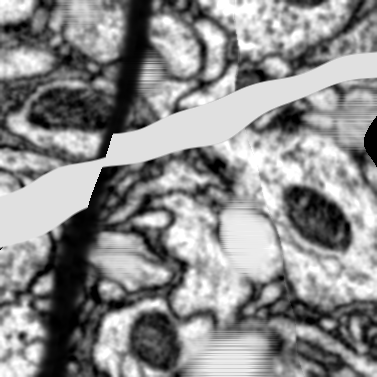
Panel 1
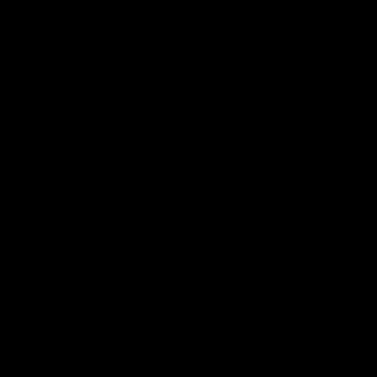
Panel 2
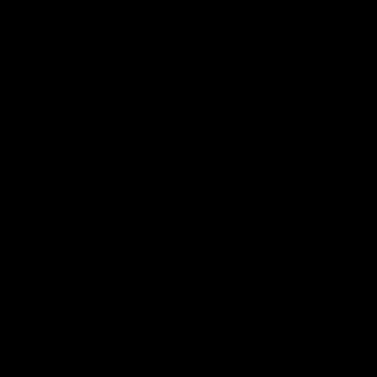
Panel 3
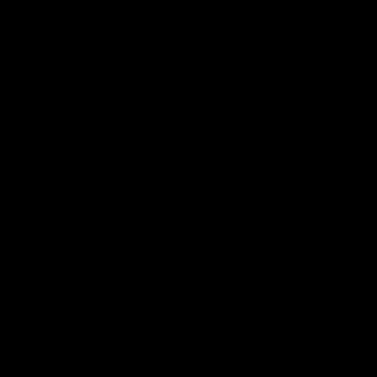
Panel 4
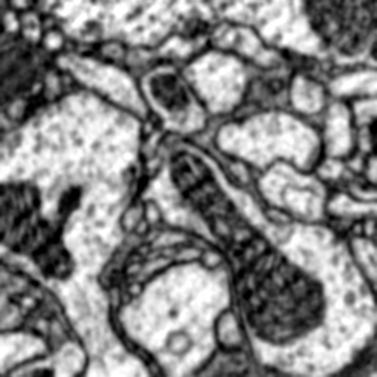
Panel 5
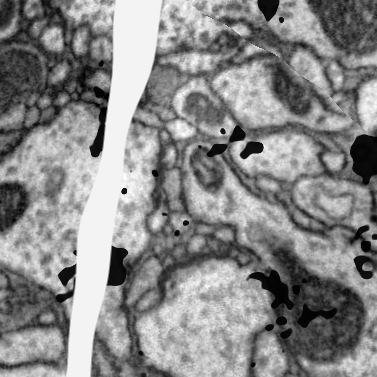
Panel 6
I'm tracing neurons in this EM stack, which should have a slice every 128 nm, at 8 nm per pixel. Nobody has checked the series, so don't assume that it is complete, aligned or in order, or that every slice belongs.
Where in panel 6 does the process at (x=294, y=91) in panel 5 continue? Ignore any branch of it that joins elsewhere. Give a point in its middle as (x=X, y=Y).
(x=309, y=70)

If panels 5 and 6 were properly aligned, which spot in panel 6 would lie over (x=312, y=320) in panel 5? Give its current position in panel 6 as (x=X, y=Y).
(x=354, y=335)

